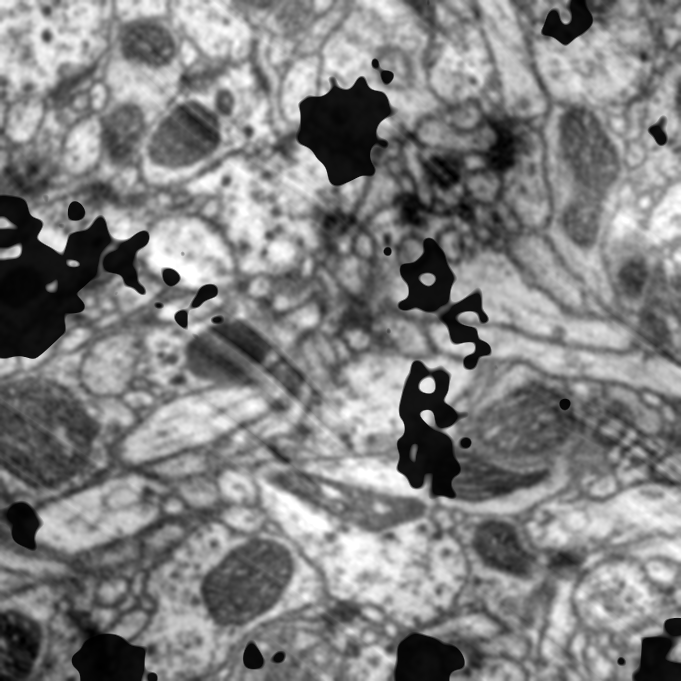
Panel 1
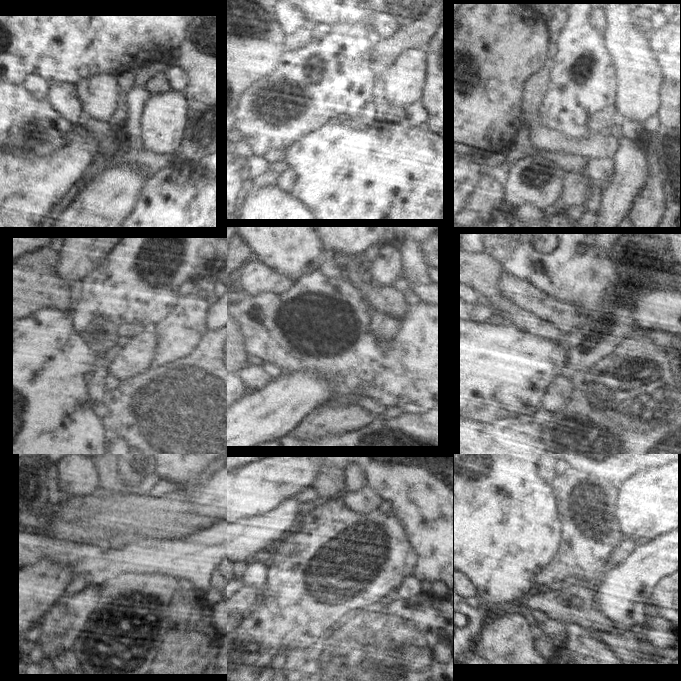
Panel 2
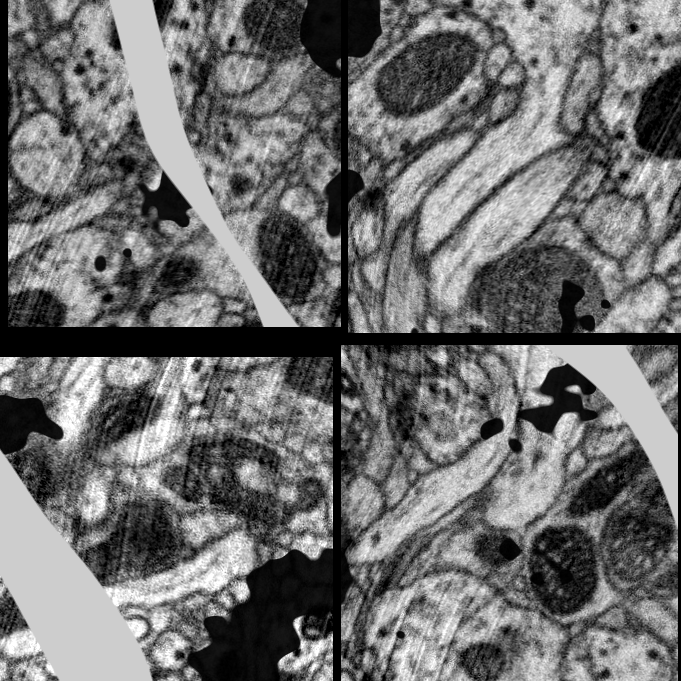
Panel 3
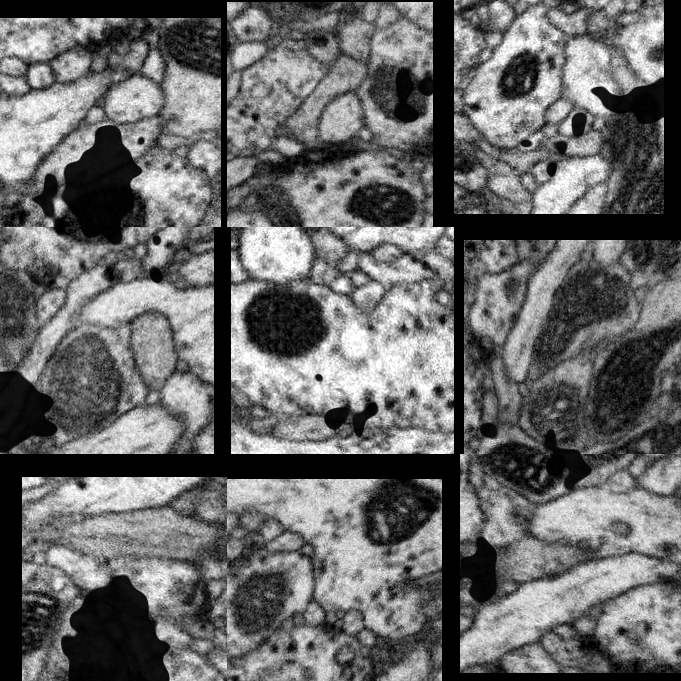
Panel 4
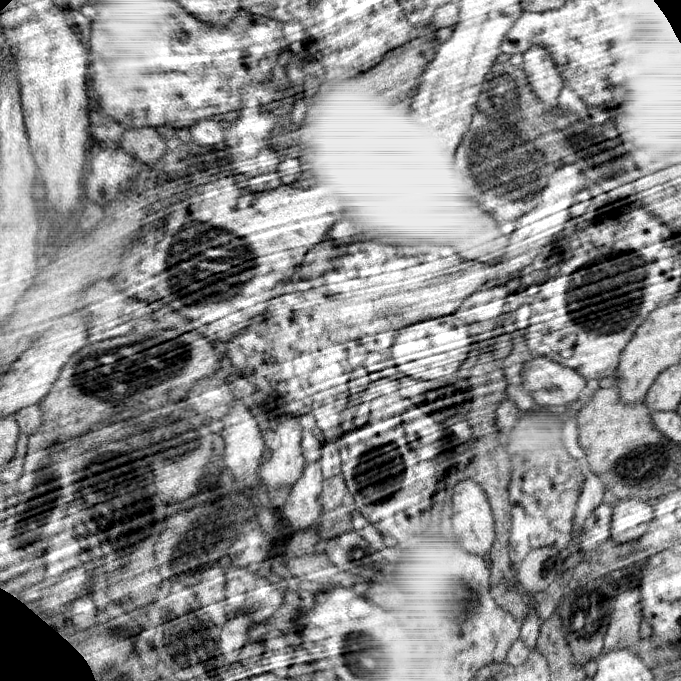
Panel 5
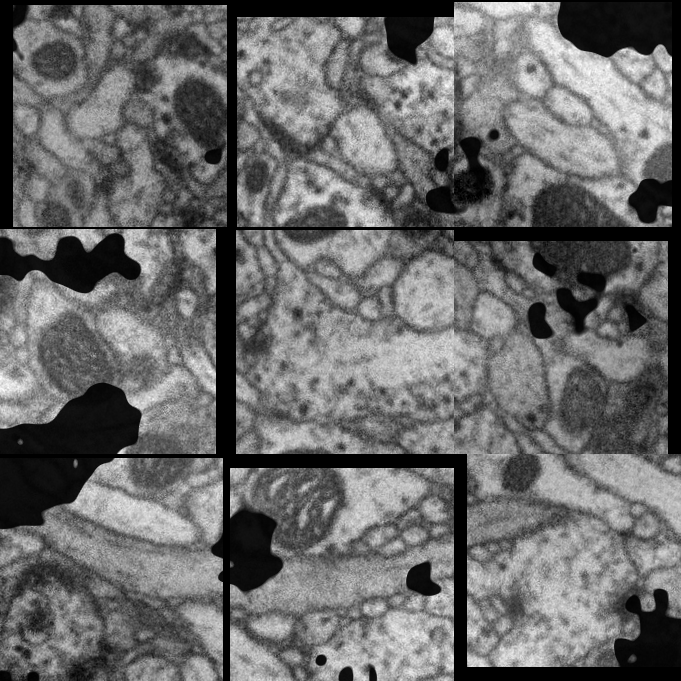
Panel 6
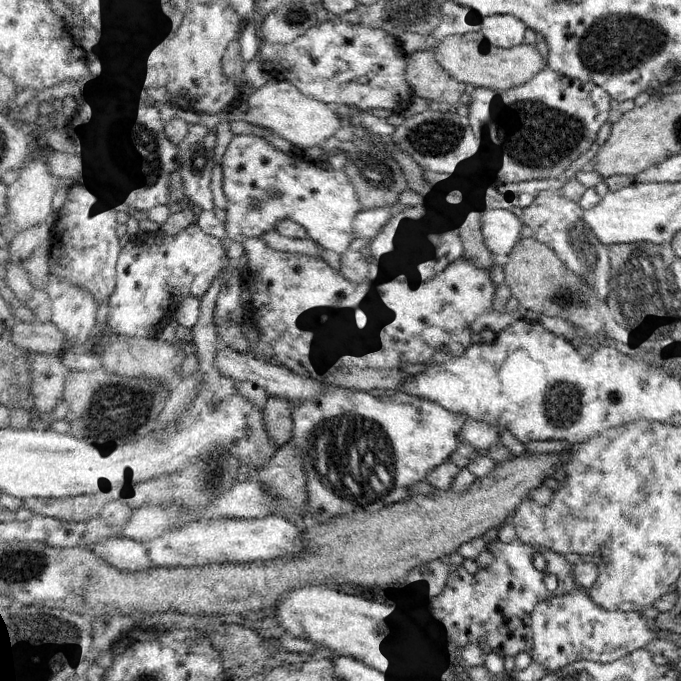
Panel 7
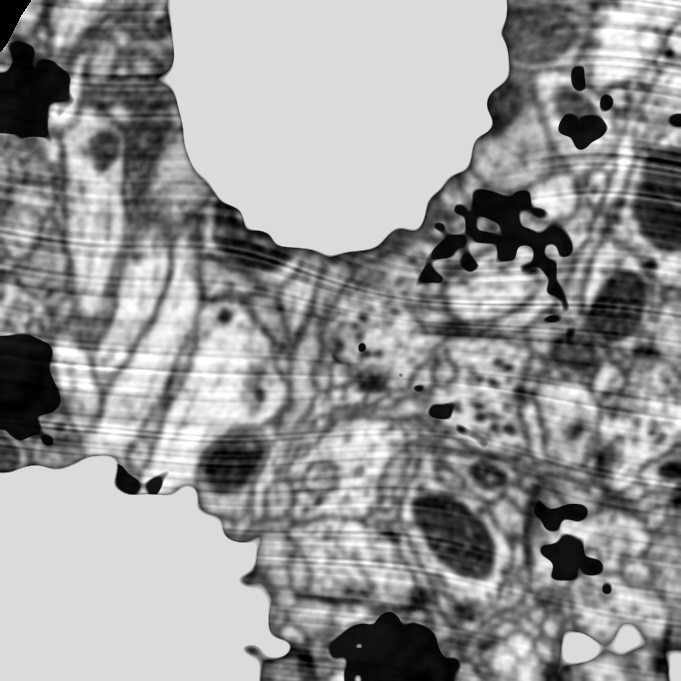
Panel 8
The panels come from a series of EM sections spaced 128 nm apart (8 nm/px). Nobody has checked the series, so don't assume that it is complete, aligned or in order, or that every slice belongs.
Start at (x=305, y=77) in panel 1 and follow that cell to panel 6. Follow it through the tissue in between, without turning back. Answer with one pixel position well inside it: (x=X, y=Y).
(x=362, y=140)

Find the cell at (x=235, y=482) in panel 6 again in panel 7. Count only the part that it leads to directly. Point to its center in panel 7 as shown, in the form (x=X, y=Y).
(x=276, y=416)

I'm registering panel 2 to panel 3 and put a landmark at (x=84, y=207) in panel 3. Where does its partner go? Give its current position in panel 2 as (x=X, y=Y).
(x=256, y=194)

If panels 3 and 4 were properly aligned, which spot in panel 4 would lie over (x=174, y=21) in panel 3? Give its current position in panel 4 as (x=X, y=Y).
(x=379, y=184)

